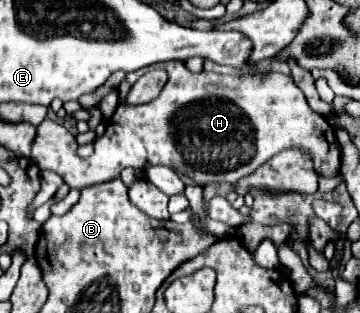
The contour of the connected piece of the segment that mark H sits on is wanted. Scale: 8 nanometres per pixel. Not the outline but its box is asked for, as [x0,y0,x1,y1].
[30,61,342,189]

